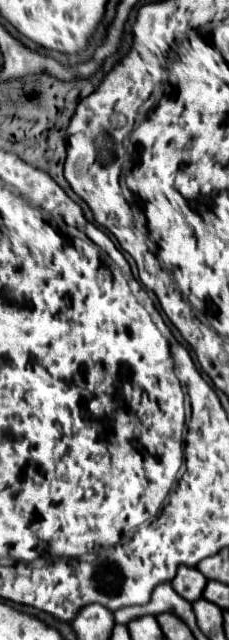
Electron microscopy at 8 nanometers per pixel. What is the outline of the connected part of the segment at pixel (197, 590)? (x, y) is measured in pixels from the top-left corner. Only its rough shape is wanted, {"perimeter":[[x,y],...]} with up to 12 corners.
{"perimeter":[[179,566],[171,586],[195,602],[203,596],[207,578],[197,568]]}

